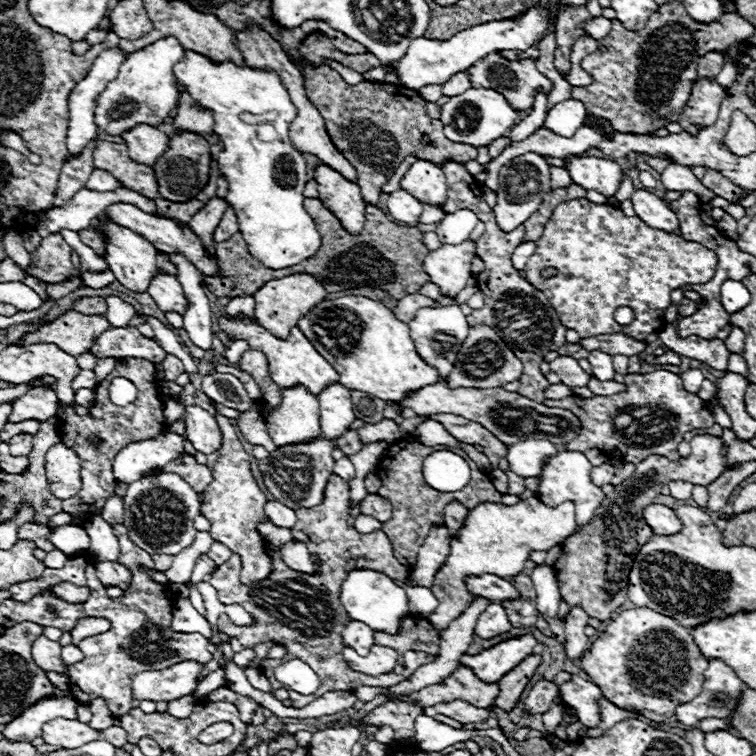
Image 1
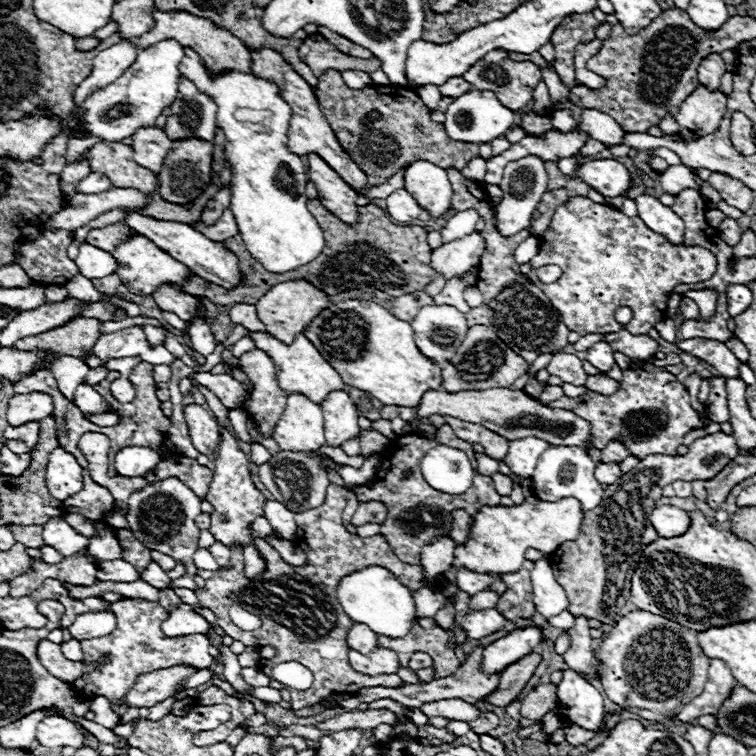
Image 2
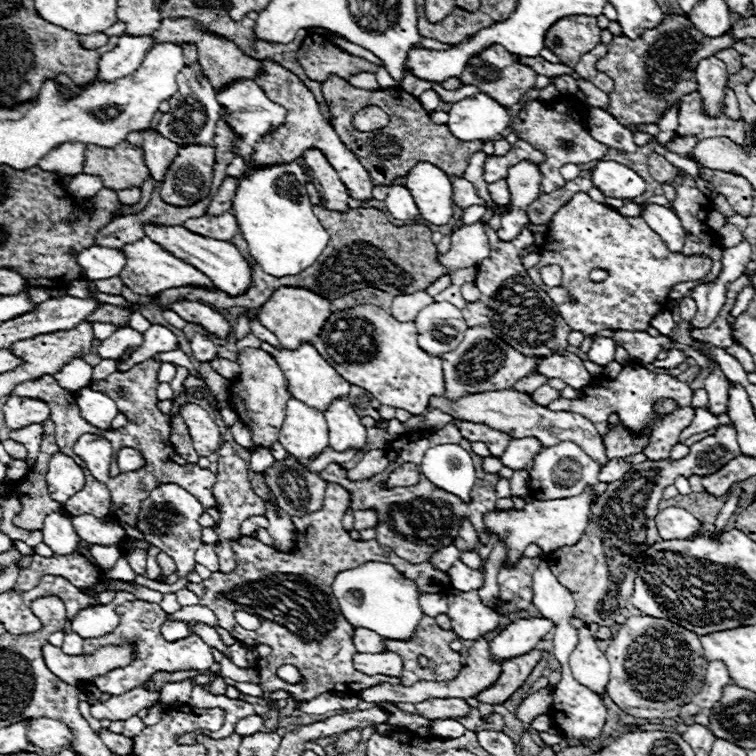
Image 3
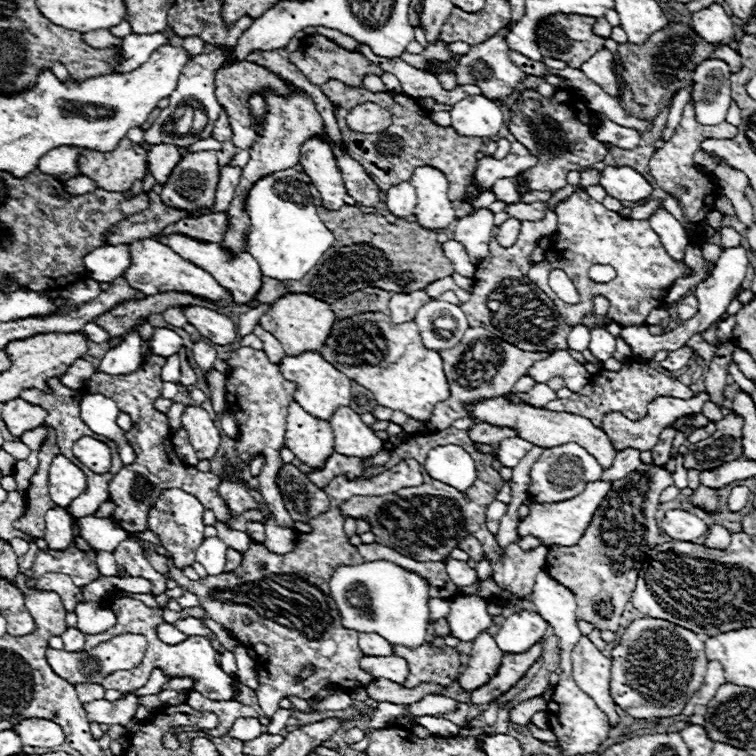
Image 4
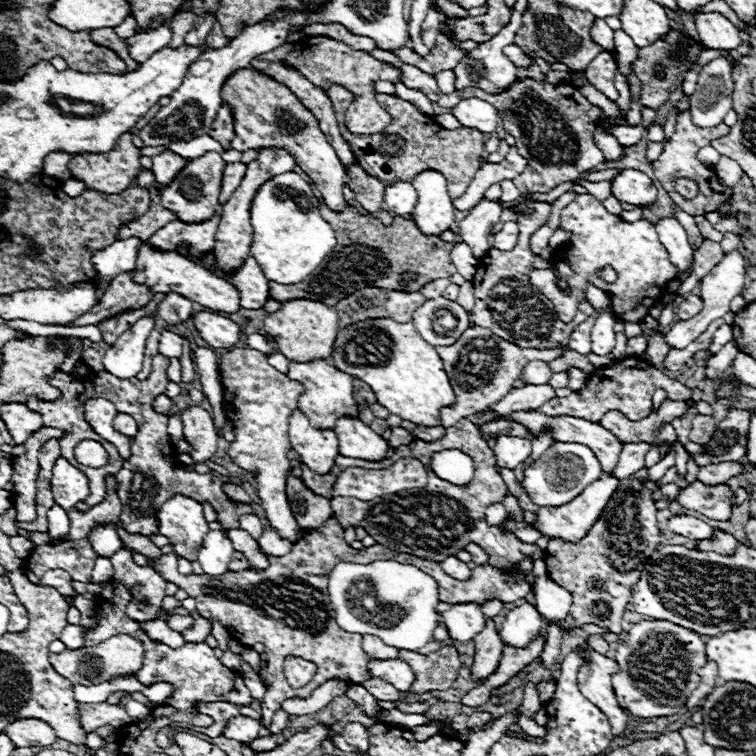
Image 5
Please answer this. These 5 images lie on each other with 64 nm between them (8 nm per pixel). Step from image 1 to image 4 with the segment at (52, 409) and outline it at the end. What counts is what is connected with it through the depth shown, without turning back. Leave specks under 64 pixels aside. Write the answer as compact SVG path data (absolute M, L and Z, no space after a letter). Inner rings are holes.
M14 398L12 402L4 402L2 408L2 418L8 426L8 430L18 438L24 430L32 430L40 424L44 424L46 418L46 410L34 404L28 404L22 398Z

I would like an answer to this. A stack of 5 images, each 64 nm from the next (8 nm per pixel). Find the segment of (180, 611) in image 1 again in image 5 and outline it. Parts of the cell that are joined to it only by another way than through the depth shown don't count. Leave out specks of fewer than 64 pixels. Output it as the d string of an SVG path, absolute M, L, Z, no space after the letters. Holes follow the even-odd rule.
M162 618L152 620L152 622L146 622L146 624L144 624L144 630L148 632L150 638L160 640L160 642L166 644L166 646L178 648L178 646L184 644L184 636L182 636L180 632L172 630L172 628L166 624L166 620L162 620Z

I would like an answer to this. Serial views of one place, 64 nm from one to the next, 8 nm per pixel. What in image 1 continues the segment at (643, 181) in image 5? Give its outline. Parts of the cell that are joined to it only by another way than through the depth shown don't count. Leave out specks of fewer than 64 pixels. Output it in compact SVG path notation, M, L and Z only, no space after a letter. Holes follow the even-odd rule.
M576 156L564 160L572 182L586 190L598 190L610 198L622 182L622 168L614 160L594 156Z

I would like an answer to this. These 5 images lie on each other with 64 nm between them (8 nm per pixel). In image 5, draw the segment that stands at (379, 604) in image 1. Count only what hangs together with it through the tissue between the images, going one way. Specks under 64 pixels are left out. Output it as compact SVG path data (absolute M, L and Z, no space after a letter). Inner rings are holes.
M376 560L370 564L352 564L352 562L340 562L334 566L334 570L328 574L328 594L330 602L336 610L336 622L346 632L356 634L374 634L382 638L386 644L406 650L420 650L432 640L432 632L440 620L436 614L438 604L438 584L432 576L424 574L416 566L400 564L396 560ZM356 584L368 584L372 588L372 594L376 596L376 602L382 604L388 610L396 610L394 624L378 626L376 622L364 620L358 616L354 606L350 604L348 594L354 590Z

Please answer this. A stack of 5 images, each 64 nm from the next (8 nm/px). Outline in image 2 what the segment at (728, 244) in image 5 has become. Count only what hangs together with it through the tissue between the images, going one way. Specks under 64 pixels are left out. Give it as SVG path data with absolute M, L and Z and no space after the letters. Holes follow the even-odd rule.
M728 216L722 220L718 230L720 230L720 238L724 238L724 242L730 244L730 246L736 246L740 236L742 236L742 230L740 230L738 222L734 218L728 218Z

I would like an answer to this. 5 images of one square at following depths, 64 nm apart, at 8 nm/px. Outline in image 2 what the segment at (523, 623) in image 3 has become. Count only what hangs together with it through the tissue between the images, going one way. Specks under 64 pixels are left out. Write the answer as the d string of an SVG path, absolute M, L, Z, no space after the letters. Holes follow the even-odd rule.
M564 610L559 615L547 619L547 622L557 628L568 630L574 626L574 617L568 610ZM540 628L514 630L508 636L486 646L484 658L480 664L484 674L500 674L506 666L510 666L512 662L518 662L520 658L530 654L532 648L542 642L540 632L542 632Z

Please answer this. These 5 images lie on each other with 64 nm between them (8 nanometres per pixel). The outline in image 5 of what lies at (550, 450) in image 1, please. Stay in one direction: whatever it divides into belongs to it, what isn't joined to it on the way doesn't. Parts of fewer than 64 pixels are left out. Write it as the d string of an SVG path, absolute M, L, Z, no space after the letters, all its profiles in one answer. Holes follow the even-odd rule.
M500 436L494 446L496 464L500 468L514 470L532 452L532 442L520 436Z

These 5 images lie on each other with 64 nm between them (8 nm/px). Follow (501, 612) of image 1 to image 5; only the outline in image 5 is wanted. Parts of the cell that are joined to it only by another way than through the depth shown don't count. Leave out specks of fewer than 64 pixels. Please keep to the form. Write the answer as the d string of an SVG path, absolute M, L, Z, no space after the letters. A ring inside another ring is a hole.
M468 602L468 604L456 604L448 612L444 612L442 622L446 624L452 640L468 642L486 626L486 616L480 604Z

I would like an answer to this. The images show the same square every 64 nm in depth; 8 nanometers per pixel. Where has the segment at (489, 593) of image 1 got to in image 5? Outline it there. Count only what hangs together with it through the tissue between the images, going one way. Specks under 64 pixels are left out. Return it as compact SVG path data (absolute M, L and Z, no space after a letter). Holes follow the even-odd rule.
M446 558L446 560L440 562L440 564L442 564L442 570L444 570L446 574L450 574L452 578L456 578L456 580L460 580L460 582L464 582L464 580L468 580L468 578L472 576L472 570L468 568L468 564L462 562L462 560L458 560L458 558Z

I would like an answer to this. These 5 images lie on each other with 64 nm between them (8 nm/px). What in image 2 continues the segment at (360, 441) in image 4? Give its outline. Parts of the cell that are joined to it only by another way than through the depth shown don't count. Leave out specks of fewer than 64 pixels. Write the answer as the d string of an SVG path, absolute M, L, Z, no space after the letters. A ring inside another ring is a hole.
M334 390L324 398L322 414L324 414L324 432L328 446L340 446L340 442L360 436L358 428L358 410L344 390Z

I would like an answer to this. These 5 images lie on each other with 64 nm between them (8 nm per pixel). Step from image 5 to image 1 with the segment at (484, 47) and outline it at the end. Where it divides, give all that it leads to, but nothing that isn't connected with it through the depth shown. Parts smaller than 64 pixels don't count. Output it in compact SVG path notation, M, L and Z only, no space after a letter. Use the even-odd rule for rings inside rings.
M498 52L496 54L488 54L484 56L480 62L476 62L476 66L468 68L468 76L472 86L476 88L492 88L496 92L500 92L516 110L530 110L534 106L534 98L538 92L544 92L546 96L552 90L552 82L538 72L536 64L532 60L506 60L502 58Z

